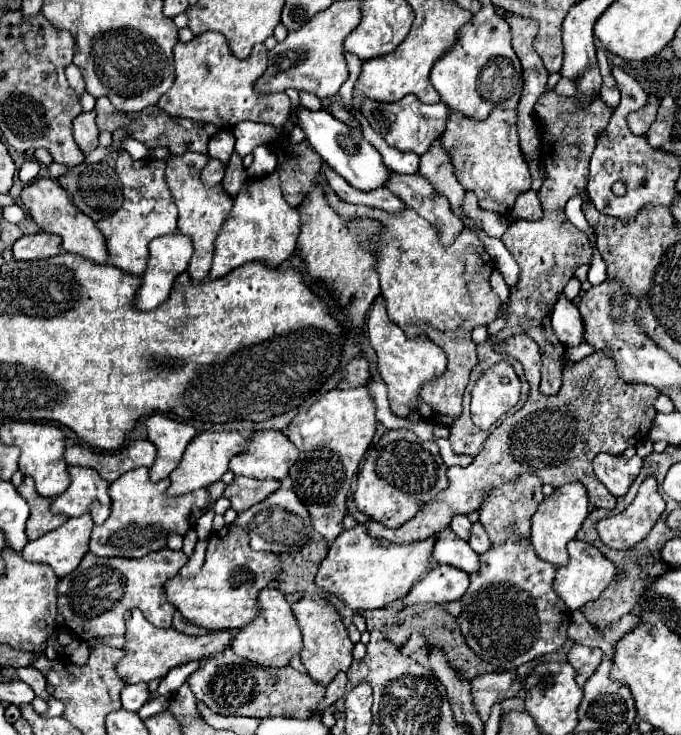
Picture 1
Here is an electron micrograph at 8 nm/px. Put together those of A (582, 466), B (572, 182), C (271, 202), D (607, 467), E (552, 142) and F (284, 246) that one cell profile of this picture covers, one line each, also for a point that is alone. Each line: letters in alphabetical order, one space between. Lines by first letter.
A
B E
C F
D

